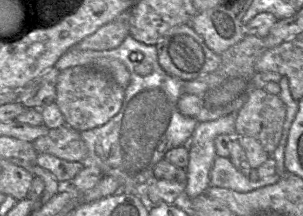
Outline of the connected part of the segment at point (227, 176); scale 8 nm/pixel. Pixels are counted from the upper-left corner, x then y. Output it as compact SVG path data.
M216 157L210 172L211 186L231 189L237 192L251 192L279 181L280 175L269 176L254 182L240 172L229 158Z

